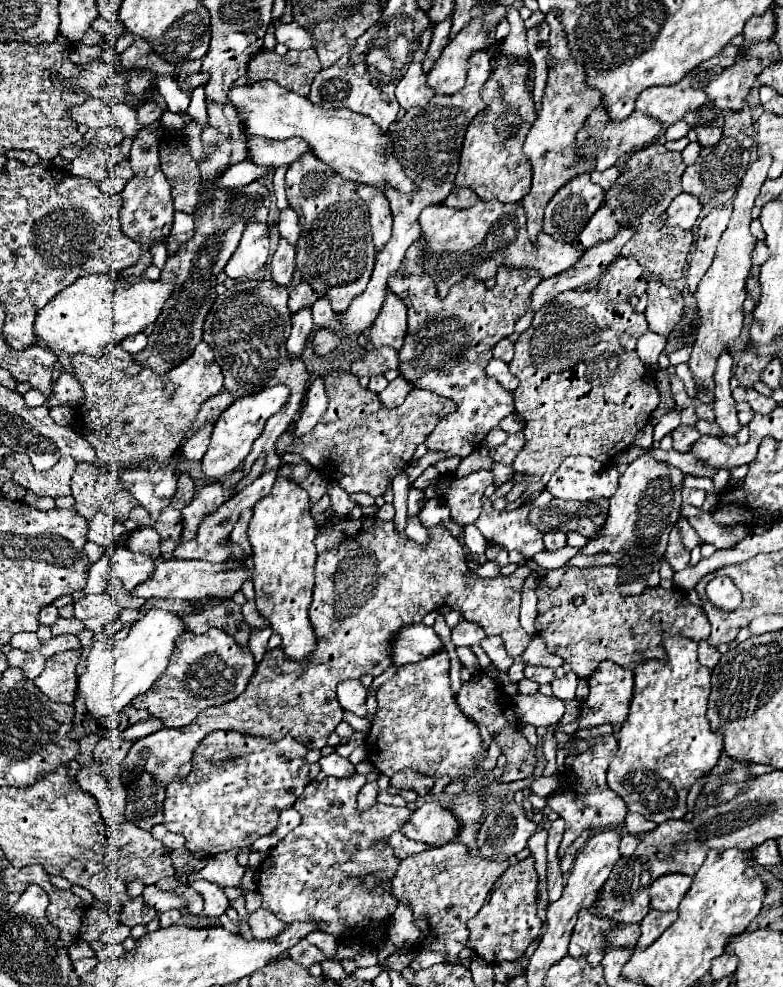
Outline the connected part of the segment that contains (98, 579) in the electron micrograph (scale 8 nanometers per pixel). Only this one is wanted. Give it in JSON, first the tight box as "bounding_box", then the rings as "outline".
{"bounding_box":[85,548,111,595],"outline":[[[107,548],[103,552],[103,556],[95,564],[89,568],[88,580],[85,590],[85,595],[100,594],[107,591],[107,580],[109,577],[111,548]]]}

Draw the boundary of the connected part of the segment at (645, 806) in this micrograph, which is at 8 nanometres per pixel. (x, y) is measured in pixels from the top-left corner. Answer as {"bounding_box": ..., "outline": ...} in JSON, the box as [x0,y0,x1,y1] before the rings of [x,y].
{"bounding_box":[607,638,723,824],"outline":[[[665,638],[665,650],[669,652],[669,664],[653,660],[635,670],[629,716],[619,730],[619,750],[607,770],[609,788],[625,800],[629,812],[639,812],[655,824],[687,814],[687,794],[693,782],[707,776],[723,752],[723,736],[711,732],[705,716],[711,692],[711,672],[697,662],[697,642],[689,638]]]}

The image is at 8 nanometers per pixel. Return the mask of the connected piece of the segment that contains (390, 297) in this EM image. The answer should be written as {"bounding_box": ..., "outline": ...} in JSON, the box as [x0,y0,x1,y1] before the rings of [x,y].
{"bounding_box":[369,292,407,350],"outline":[[[387,292],[377,318],[369,326],[369,342],[375,348],[391,346],[399,350],[403,346],[405,334],[407,334],[407,308],[393,292]]]}

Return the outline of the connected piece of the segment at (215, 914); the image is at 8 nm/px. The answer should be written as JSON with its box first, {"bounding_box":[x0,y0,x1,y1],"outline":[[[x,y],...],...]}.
{"bounding_box":[191,880,229,918],"outline":[[[197,880],[191,884],[205,900],[205,910],[203,910],[203,916],[207,918],[219,918],[221,914],[225,914],[225,910],[229,908],[229,900],[223,892],[221,886],[217,884],[211,884],[207,880]]]}

